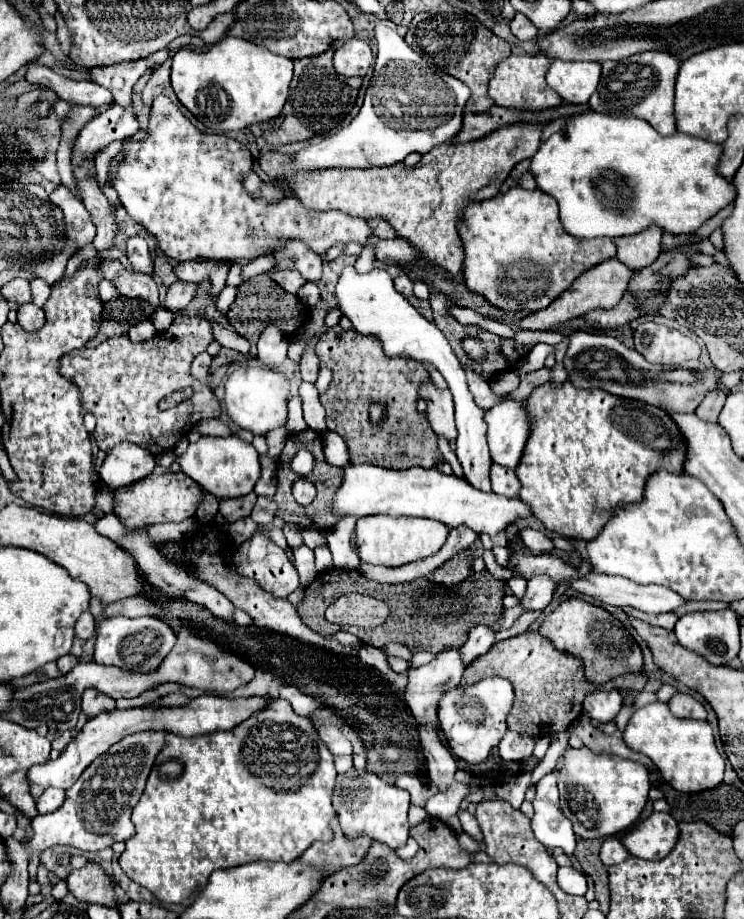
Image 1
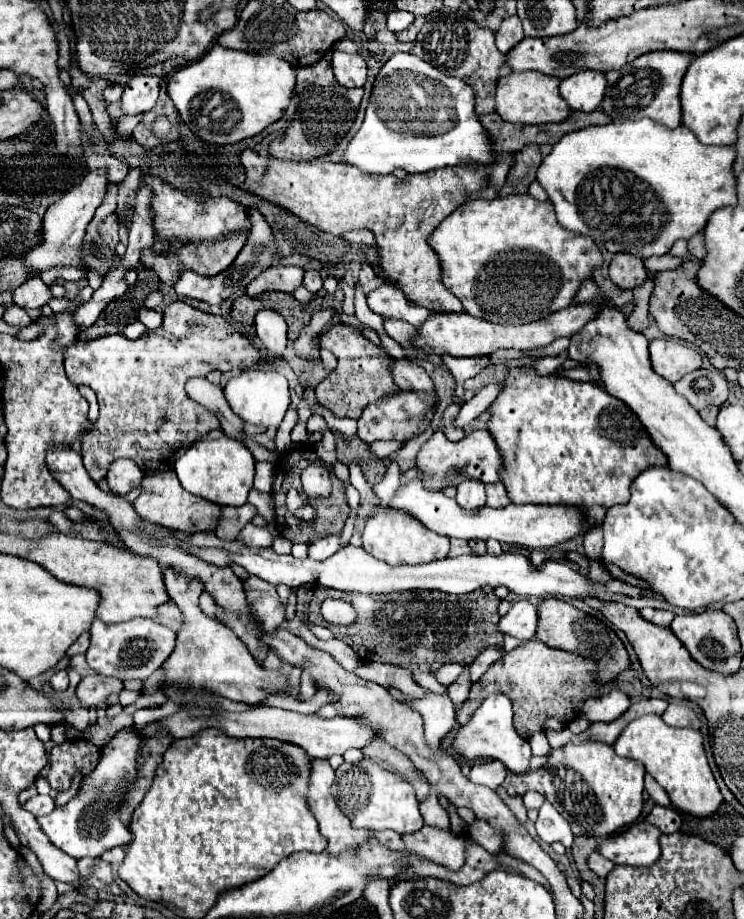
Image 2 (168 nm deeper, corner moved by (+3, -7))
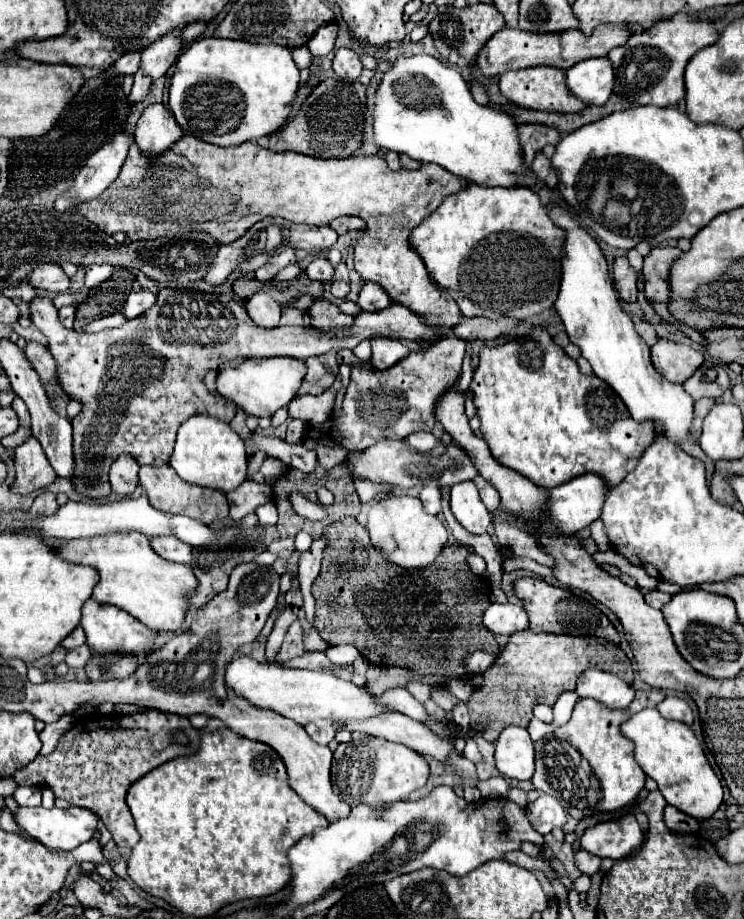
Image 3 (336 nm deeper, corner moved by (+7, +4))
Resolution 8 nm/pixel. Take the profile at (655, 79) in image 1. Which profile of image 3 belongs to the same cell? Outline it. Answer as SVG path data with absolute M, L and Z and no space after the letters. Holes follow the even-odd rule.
M684 7L680 13L676 13L672 19L658 21L654 27L650 27L644 33L634 33L622 49L612 49L608 53L614 73L616 73L616 85L614 93L630 99L634 105L656 105L656 107L672 107L678 105L678 101L684 97L684 69L688 61L704 47L710 47L718 41L718 31L712 21L690 21L690 7Z

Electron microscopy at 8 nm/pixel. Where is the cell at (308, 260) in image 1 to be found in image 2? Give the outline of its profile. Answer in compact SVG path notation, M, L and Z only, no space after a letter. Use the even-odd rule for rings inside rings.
M306 270L306 272L304 272L304 286L306 286L310 292L318 292L318 290L322 288L320 272L318 272L318 270Z

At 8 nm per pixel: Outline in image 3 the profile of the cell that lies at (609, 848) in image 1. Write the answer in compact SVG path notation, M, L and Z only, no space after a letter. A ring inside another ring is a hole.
M580 849L580 851L576 851L576 855L574 855L574 865L576 865L576 869L580 871L580 873L584 873L584 875L594 875L598 869L600 869L600 857L596 857L596 855L590 855L590 853L586 853L584 849Z

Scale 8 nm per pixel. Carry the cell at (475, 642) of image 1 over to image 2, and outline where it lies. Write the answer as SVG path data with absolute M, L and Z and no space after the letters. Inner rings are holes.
M468 664L468 666L462 666L462 674L456 678L456 682L452 682L448 686L448 694L454 702L454 706L458 706L466 700L470 686L472 686L472 682L470 682L470 664Z

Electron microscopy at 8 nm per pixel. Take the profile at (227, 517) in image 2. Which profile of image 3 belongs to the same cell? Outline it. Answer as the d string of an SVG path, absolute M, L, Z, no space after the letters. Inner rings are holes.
M246 479L238 489L226 493L230 503L230 517L238 523L248 513L254 513L260 505L272 499L272 485L268 483L254 483Z

